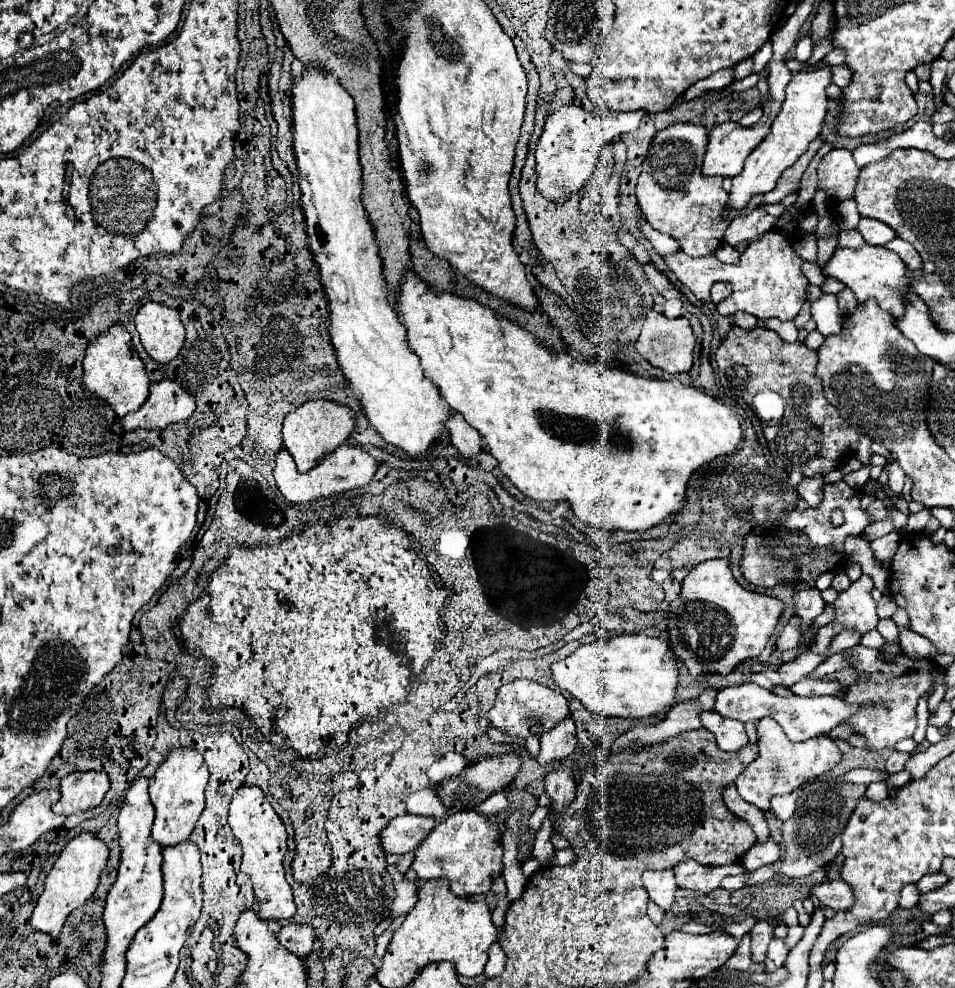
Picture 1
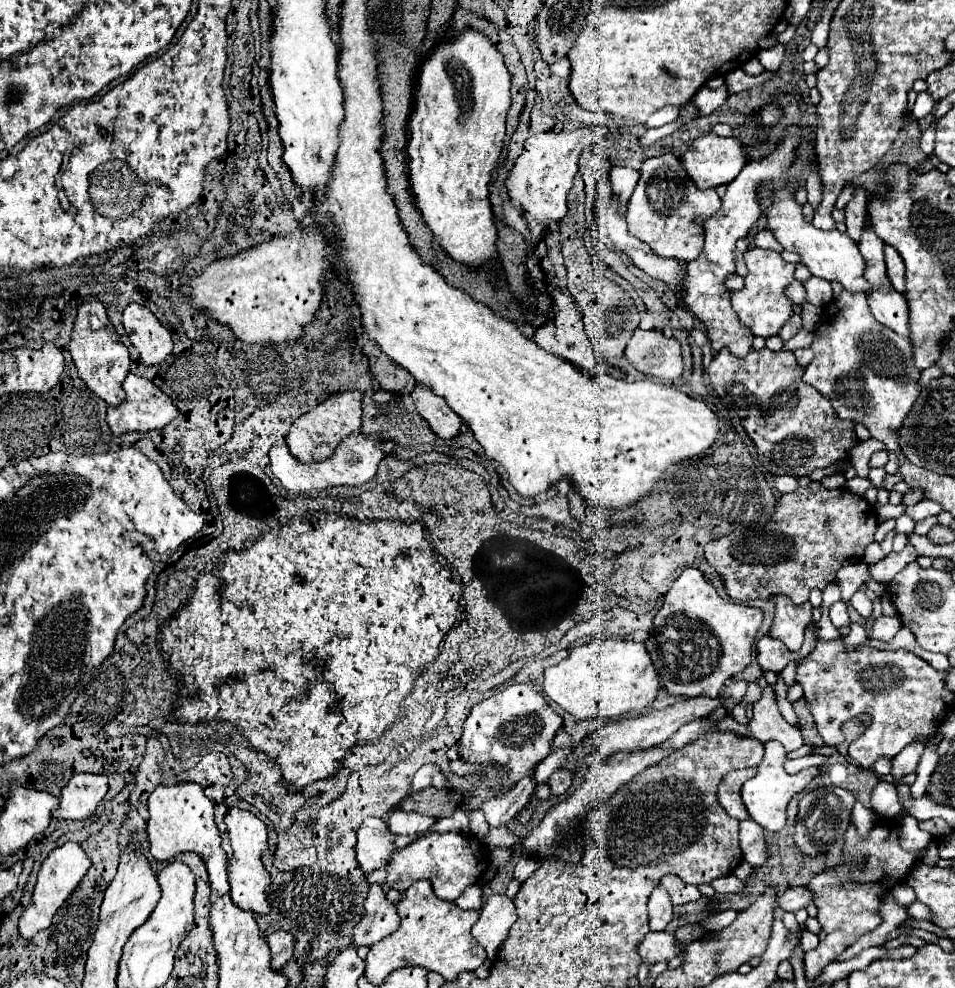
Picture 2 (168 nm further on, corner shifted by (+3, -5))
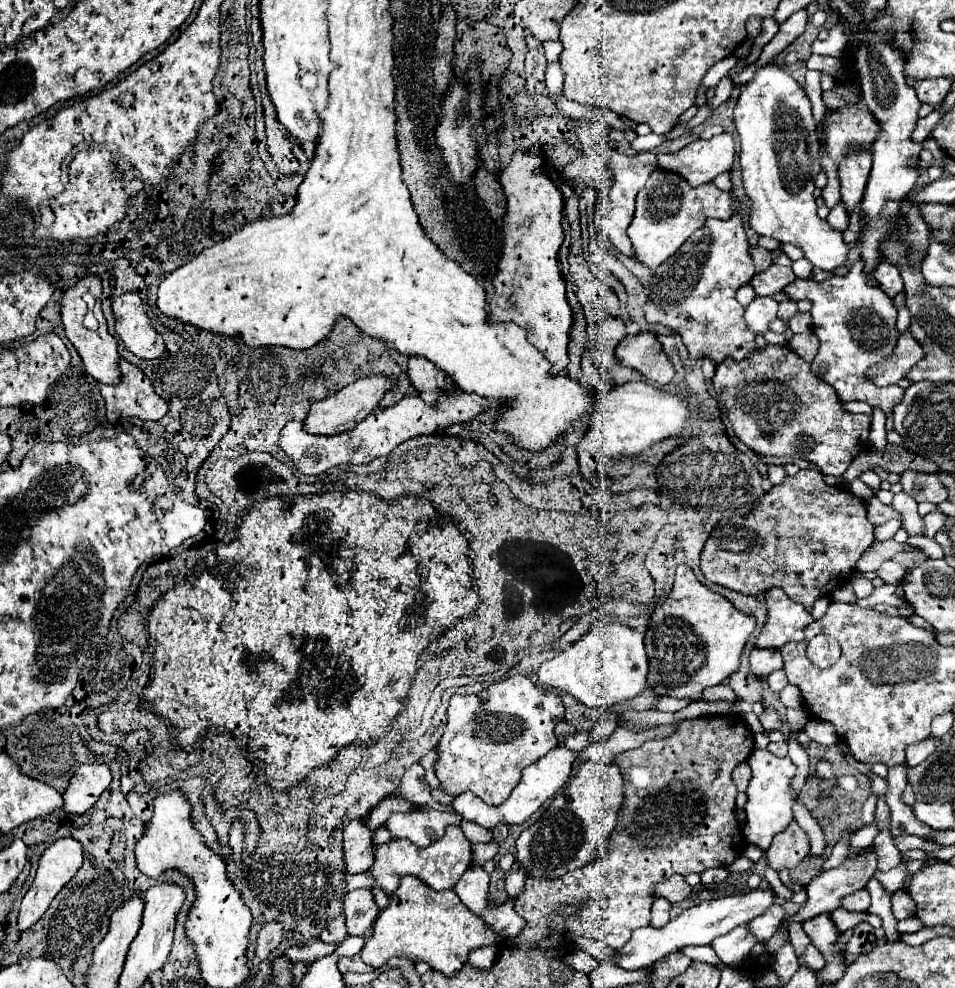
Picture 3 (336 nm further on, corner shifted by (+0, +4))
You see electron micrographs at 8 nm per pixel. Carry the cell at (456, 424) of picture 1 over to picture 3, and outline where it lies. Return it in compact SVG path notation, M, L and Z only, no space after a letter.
M410 357L408 379L428 405L436 405L438 397L446 393L446 375L424 357Z

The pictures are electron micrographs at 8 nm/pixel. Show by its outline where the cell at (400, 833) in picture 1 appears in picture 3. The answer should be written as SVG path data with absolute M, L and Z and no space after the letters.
M354 819L344 829L344 857L348 873L366 873L374 865L374 829L364 819Z

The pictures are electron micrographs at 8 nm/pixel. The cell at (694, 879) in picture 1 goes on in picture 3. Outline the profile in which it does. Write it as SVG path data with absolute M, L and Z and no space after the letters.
M672 875L668 881L660 883L658 889L654 889L654 895L656 895L656 897L658 897L658 895L660 895L660 897L666 897L670 903L678 903L678 901L690 897L690 893L692 893L692 887L690 887L690 885L686 883L686 879L680 877L680 875Z

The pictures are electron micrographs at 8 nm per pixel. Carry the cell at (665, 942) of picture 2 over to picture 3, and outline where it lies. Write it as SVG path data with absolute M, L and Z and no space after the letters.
M756 889L756 891L742 893L742 895L720 897L720 899L712 899L712 901L704 901L700 905L688 907L676 919L672 919L668 925L664 925L660 929L650 927L650 925L636 929L632 933L632 939L628 941L628 945L624 945L618 951L616 963L622 969L642 969L642 967L654 965L658 959L682 949L682 947L710 945L716 937L726 935L732 929L736 929L738 925L744 925L744 923L752 921L754 917L762 915L770 905L774 905L774 901L776 901L776 893L772 889Z

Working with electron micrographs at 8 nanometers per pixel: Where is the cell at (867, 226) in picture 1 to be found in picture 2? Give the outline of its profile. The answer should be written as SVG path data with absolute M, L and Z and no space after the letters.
M863 186L855 188L851 202L845 206L845 226L847 234L857 242L863 232L863 208L867 206L867 190Z

